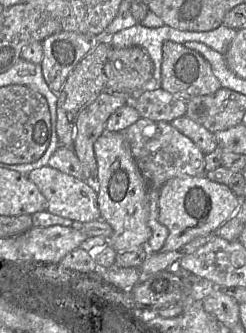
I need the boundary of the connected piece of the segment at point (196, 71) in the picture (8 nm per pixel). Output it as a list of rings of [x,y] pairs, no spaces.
[[[172,41],[162,45],[160,87],[172,95],[189,101],[197,96],[211,95],[221,88],[208,61],[196,50]]]

